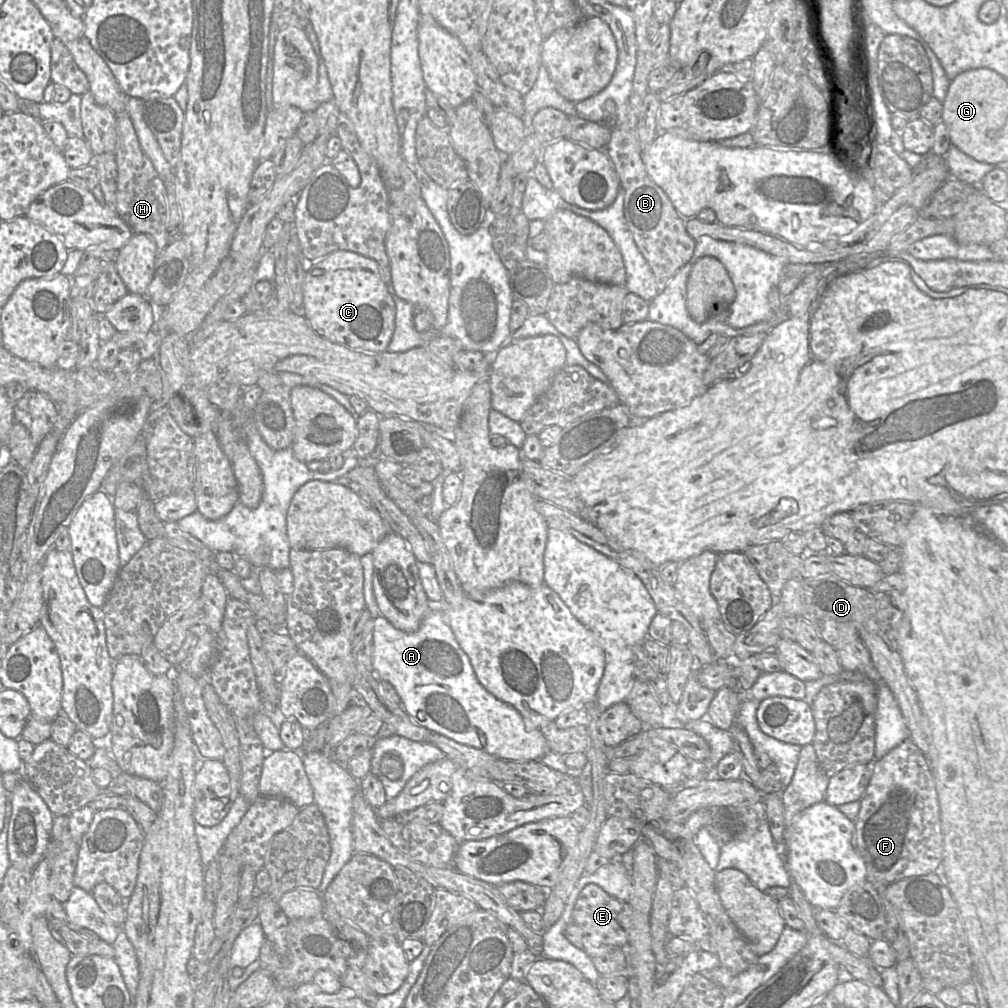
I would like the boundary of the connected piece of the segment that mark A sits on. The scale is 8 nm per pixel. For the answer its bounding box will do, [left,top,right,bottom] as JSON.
[373,607,549,761]

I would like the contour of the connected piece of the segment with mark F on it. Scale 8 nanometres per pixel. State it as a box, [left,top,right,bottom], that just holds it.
[856,737,943,885]

